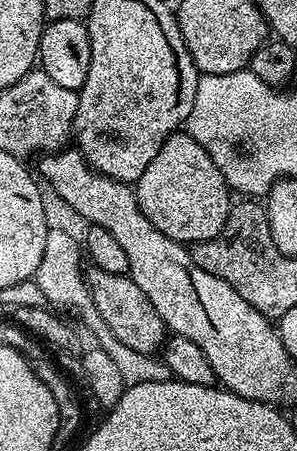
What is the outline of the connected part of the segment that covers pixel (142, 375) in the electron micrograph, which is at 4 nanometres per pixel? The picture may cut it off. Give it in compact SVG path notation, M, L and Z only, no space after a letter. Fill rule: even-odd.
M56 226L49 228L42 263L34 276L45 300L51 306L58 305L64 309L76 311L79 317L84 319L85 327L97 338L99 347L113 358L114 365L122 372L125 387L173 378L172 370L161 358L142 354L123 344L122 341L118 340L118 337L114 336L110 330L110 325L107 325L106 321L103 320L93 303L91 286L87 282L84 268L82 269L82 259L84 260L81 242L79 245L77 239L64 229Z

